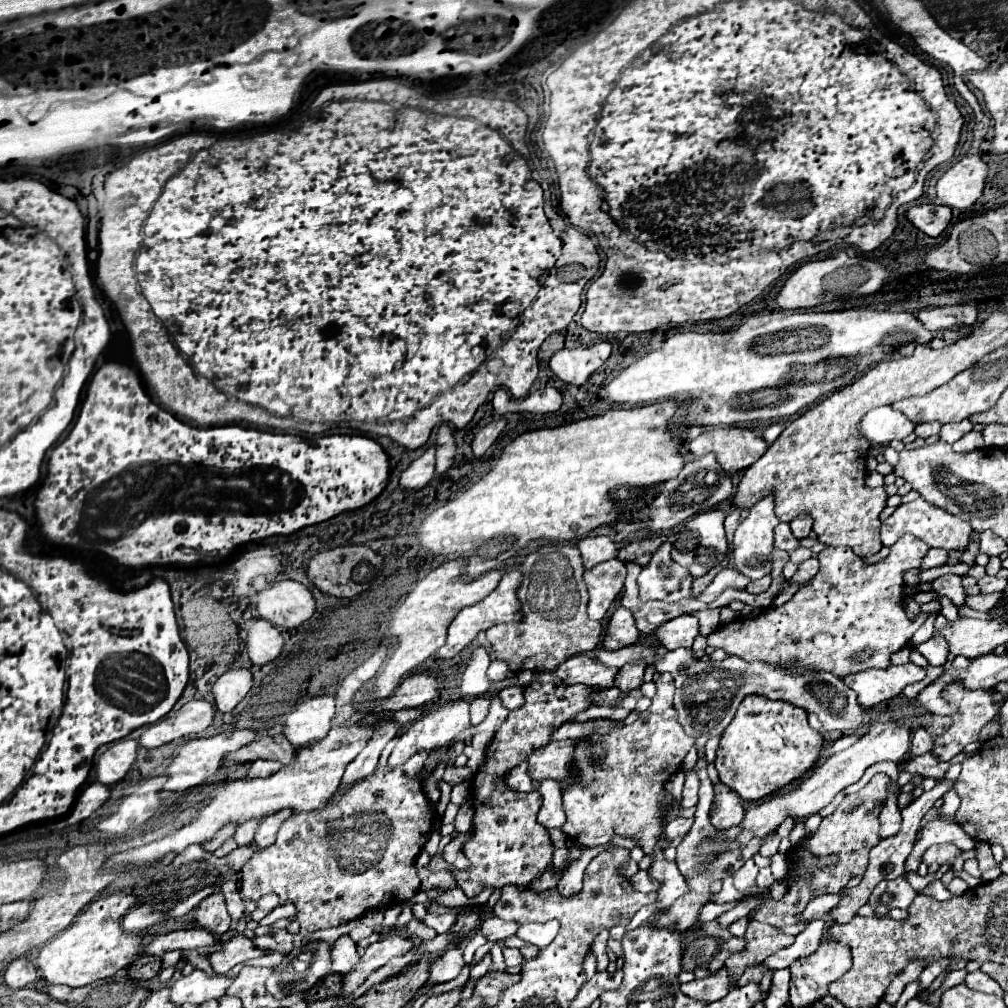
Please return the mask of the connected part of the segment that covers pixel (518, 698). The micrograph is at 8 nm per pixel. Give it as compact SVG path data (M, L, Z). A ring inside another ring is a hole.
M512 685L512 687L506 687L498 693L498 697L502 699L504 707L508 709L518 709L524 705L524 689L518 687L518 685Z

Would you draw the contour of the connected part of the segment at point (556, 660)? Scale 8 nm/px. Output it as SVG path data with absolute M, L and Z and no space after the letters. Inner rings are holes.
M552 543L530 553L520 567L524 581L518 589L524 619L496 625L486 631L500 661L506 661L510 673L518 671L554 671L564 659L588 653L600 645L602 625L586 617L588 591L582 579L584 567L580 553L572 543ZM564 617L564 619L546 619Z

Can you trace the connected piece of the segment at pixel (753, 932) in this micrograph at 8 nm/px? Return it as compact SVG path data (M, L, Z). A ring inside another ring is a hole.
M750 921L748 929L746 929L746 949L728 957L724 967L728 971L730 977L730 985L734 987L738 983L738 979L742 977L742 973L746 971L746 967L756 967L762 965L766 957L774 955L776 951L790 947L794 943L792 935L786 935L784 931L760 923L760 921Z

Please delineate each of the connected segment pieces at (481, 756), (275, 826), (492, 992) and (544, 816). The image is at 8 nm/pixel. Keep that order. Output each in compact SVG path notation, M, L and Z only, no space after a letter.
M466 745L463 753L467 756L467 766L473 773L480 771L486 762L486 755L483 750L473 748L471 745Z
M282 809L282 811L278 811L278 813L266 817L266 819L262 821L260 829L258 829L256 835L254 835L254 843L256 843L256 847L258 847L258 849L264 849L264 847L272 845L272 843L276 841L276 833L278 833L280 825L282 825L292 813L294 813L292 809Z
M490 971L490 973L486 973L486 975L480 979L480 983L476 983L476 993L482 995L482 997L486 997L488 1007L494 1007L494 1005L500 1001L504 989L508 989L510 985L514 985L514 983L518 983L518 981L520 981L520 975Z
M544 779L540 785L542 809L538 813L538 823L546 829L560 829L566 823L562 802L562 785L552 779Z

